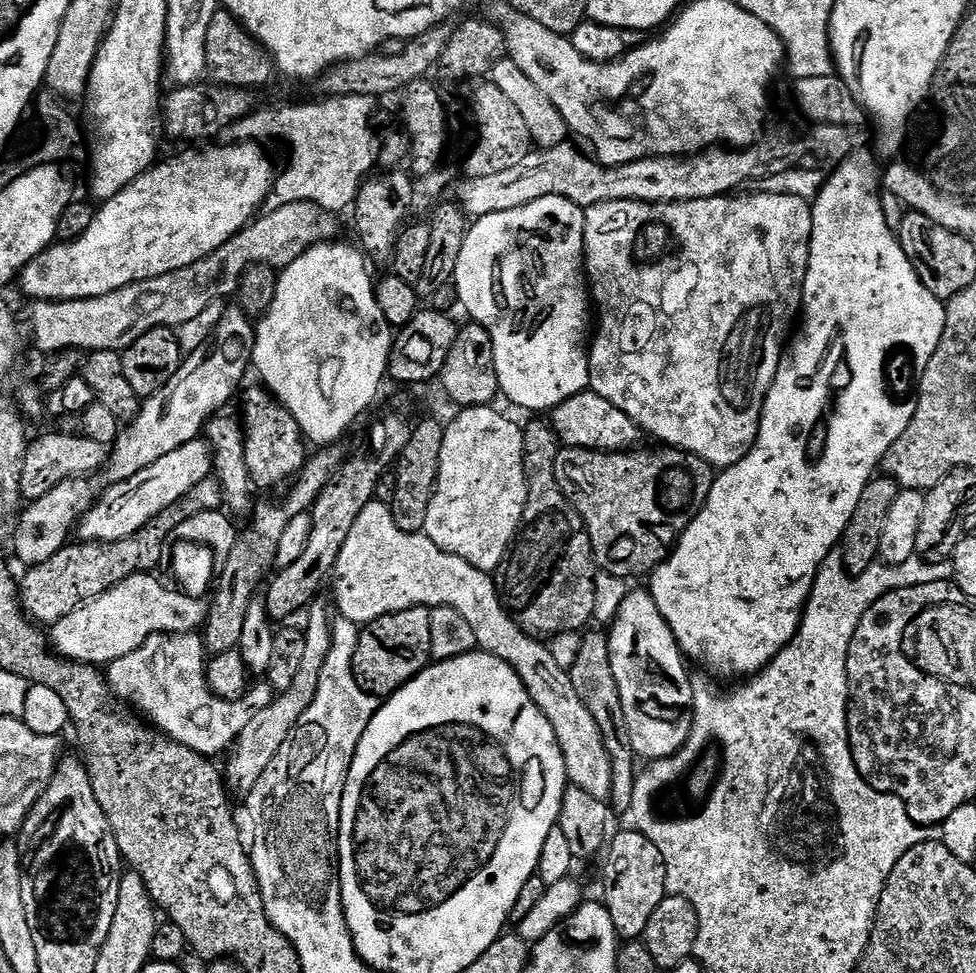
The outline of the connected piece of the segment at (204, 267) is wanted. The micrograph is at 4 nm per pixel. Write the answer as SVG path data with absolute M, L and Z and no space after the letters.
M296 202L287 204L281 208L273 209L267 213L269 216L261 215L259 218L253 219L247 228L242 229L234 238L227 240L222 246L218 246L218 250L214 250L214 254L210 254L206 258L202 258L198 262L194 262L190 266L182 266L182 270L174 270L170 274L162 274L158 278L150 278L142 282L134 282L130 286L122 286L122 290L114 290L110 294L102 294L94 298L82 298L81 300L37 300L31 305L32 307L32 340L36 343L36 348L41 354L49 354L54 352L66 351L71 348L79 349L81 353L91 354L93 352L118 352L123 353L124 349L129 348L134 342L138 342L138 338L142 338L142 334L150 334L150 330L155 328L170 328L179 330L186 322L194 322L194 318L198 318L198 314L202 314L202 310L206 310L206 306L221 303L225 298L223 296L237 295L240 279L244 276L248 269L256 264L269 264L274 270L282 270L286 266L290 266L290 262L294 262L302 254L306 254L308 250L315 244L323 244L331 241L332 236L336 232L337 217L331 212L323 212L317 204L306 204L304 202Z

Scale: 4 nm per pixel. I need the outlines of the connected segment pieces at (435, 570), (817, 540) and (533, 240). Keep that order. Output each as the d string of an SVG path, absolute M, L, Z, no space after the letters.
M373 502L358 514L358 522L350 529L350 538L346 538L342 554L338 554L334 584L335 580L336 612L359 626L411 608L431 610L450 606L458 610L474 629L477 649L509 664L518 678L522 678L522 686L526 686L534 706L546 714L546 722L550 722L562 750L569 785L586 790L595 800L607 801L611 797L610 754L606 754L606 742L602 742L598 722L594 722L590 710L578 698L570 673L554 662L548 644L523 632L512 621L500 600L496 581L489 573L442 550L428 536L398 530L393 509Z
M856 154L843 161L843 163L837 168L840 169L838 169L833 176L829 175L827 179L825 179L824 187L821 188L819 194L816 195L815 201L812 204L812 241L810 242L810 258L808 259L808 269L806 270L804 303L802 305L802 320L804 316L804 325L801 326L800 333L798 333L796 337L793 335L790 343L783 349L780 357L780 365L776 371L776 382L770 386L768 397L764 399L764 409L760 415L760 429L756 435L754 446L739 462L734 466L723 469L723 471L713 479L712 489L710 490L710 494L706 498L706 502L702 506L700 513L692 519L688 529L680 535L680 539L677 540L676 547L672 549L668 559L650 573L650 581L652 580L652 588L650 587L651 598L662 614L662 618L670 626L670 630L674 634L674 638L676 639L677 644L679 644L681 652L684 653L685 657L687 657L691 663L693 660L694 663L701 664L704 668L709 668L709 670L704 670L711 673L713 677L720 675L740 676L736 678L751 677L753 674L759 672L760 669L765 668L766 665L771 662L772 659L775 658L775 656L779 654L785 645L789 644L795 636L795 633L799 628L802 609L807 603L808 597L811 595L812 583L815 580L816 571L820 569L820 563L824 561L826 557L833 555L834 549L839 545L841 538L844 536L846 526L850 522L850 514L854 514L854 506L858 506L858 498L862 498L862 490L866 490L868 481L873 479L875 472L872 471L874 471L876 467L878 469L881 467L886 450L890 450L892 443L902 434L902 430L906 430L906 426L908 425L908 417L903 414L893 414L888 408L888 400L884 400L884 395L880 392L880 359L889 358L890 353L892 352L890 351L891 348L898 348L894 350L903 350L910 357L913 364L923 366L926 362L930 362L934 350L938 350L938 342L942 338L942 330L944 329L944 323L946 322L946 314L948 313L948 310L945 301L939 300L937 296L930 294L930 290L926 290L926 286L922 286L922 282L918 278L914 266L910 266L910 262L902 250L897 233L886 222L886 214L880 206L880 199L878 197L878 172L875 172L875 170L872 169L871 162L863 160L859 154Z
M551 196L538 198L538 202L530 202L526 206L518 206L518 210L502 210L502 214L486 214L479 217L469 227L462 242L462 254L458 254L458 266L454 273L456 293L460 299L459 307L469 312L471 319L482 325L488 332L490 342L494 346L494 362L498 370L500 391L509 396L520 408L529 408L532 414L544 414L557 408L566 398L579 392L589 391L588 353L590 351L590 324L588 328L588 308L590 312L590 289L584 267L584 213L574 202L566 198Z

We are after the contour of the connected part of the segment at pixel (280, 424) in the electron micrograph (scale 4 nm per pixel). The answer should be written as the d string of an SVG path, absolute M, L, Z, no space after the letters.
M257 386L245 394L242 427L246 470L253 485L257 489L280 487L283 489L289 482L295 481L308 463L310 448L298 422L294 422L294 414L283 408L267 388Z

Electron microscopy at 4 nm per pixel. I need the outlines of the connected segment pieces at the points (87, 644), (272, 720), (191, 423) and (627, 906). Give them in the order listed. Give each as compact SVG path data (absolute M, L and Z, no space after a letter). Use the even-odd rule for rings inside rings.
M147 572L134 573L118 586L98 594L98 598L88 600L78 606L78 610L66 614L66 618L51 625L50 644L60 658L78 661L80 664L107 666L118 658L134 654L134 650L142 647L152 636L177 636L183 632L196 632L204 624L206 604L203 599L190 597L190 604L178 602L178 608L186 606L184 616L170 616L170 598L164 598L164 594L160 594L158 610L148 610L148 575Z
M320 602L313 603L307 609L308 628L303 629L306 638L306 658L302 658L302 666L294 677L294 686L290 690L279 693L276 700L271 702L266 710L255 715L252 722L246 722L246 730L236 739L230 755L227 757L226 780L233 789L236 788L241 794L247 794L254 790L258 778L266 771L266 766L274 760L278 750L290 738L290 734L296 729L296 724L306 714L306 710L314 702L318 694L318 682L322 678L322 666L326 654L330 654L332 642L332 620L326 609ZM236 787L236 788L235 788Z
M239 306L225 307L224 317L218 322L216 331L208 337L208 342L183 357L174 378L170 378L162 390L143 401L135 420L121 431L116 443L111 445L106 465L109 481L134 478L134 474L154 466L158 458L166 458L166 454L178 450L178 446L201 439L208 421L227 409L224 407L231 402L236 387L250 372L255 341L256 329L248 313Z
M635 830L620 832L611 837L603 853L604 860L604 909L610 914L610 922L614 922L617 937L624 942L636 942L643 937L646 925L654 910L669 895L666 886L666 866L662 862L662 854L658 854L658 846L650 842Z

